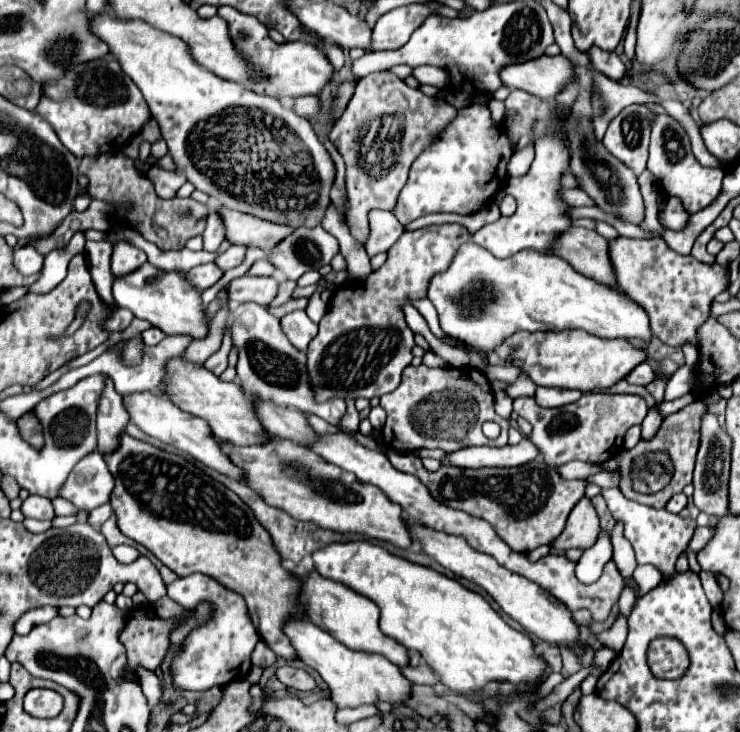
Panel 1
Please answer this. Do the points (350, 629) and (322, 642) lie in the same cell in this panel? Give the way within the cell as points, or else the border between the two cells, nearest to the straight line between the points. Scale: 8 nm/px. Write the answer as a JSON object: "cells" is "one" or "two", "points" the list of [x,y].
{"cells":"two","points":[[306,618],[313,622],[313,624],[320,626],[321,630],[331,634],[335,640],[339,640],[339,642],[353,650],[381,655]]}

